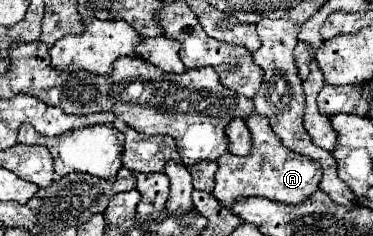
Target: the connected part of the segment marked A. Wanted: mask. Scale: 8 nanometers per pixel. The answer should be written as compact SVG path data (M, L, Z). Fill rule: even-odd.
M250 115L246 119L246 125L252 133L252 153L248 157L236 157L232 153L226 153L218 159L214 197L228 209L232 209L240 197L266 197L282 205L298 205L306 201L318 189L318 181L322 177L320 165L314 163L310 157L286 149L272 133L264 115Z

